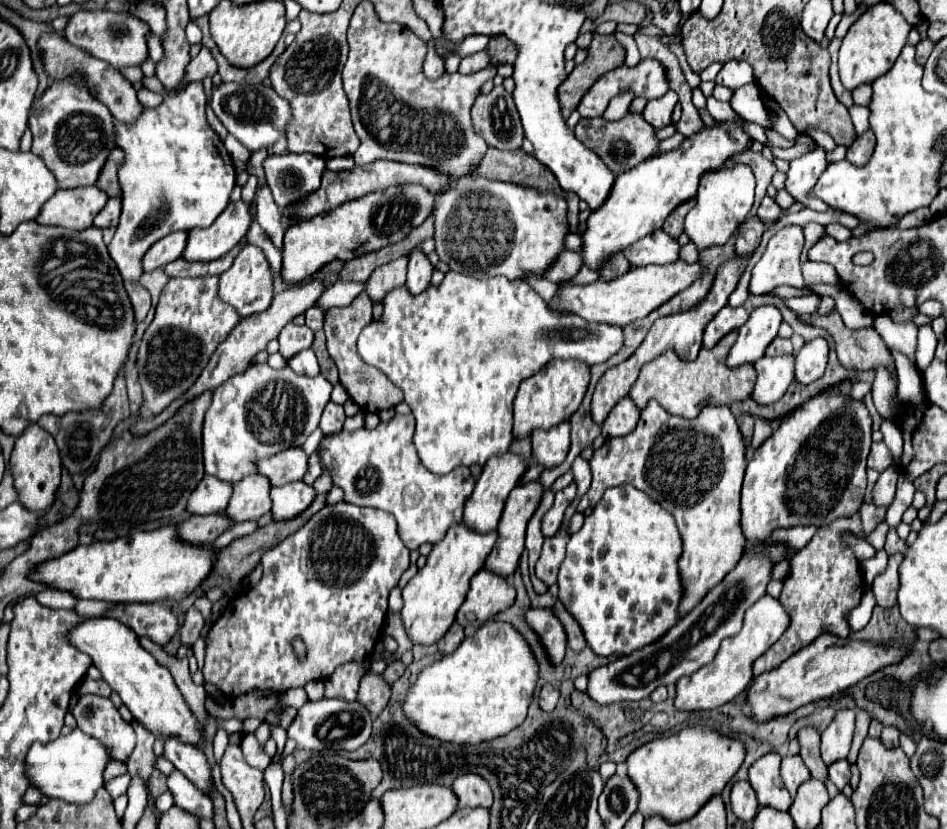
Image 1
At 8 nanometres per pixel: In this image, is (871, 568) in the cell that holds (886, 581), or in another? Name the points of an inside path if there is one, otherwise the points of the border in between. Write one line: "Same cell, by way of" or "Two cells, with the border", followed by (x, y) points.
Two cells, with the border (870, 588), (872, 586), (873, 580), (879, 574), (881, 574), (882, 571), (885, 571), (886, 565), (888, 564), (888, 555)

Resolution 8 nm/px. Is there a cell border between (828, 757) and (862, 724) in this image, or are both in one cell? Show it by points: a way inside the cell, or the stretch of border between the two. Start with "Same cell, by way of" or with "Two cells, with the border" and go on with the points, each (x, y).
Two cells, with the border (847, 759), (847, 756), (849, 755), (852, 746), (852, 739), (854, 736), (856, 711)

